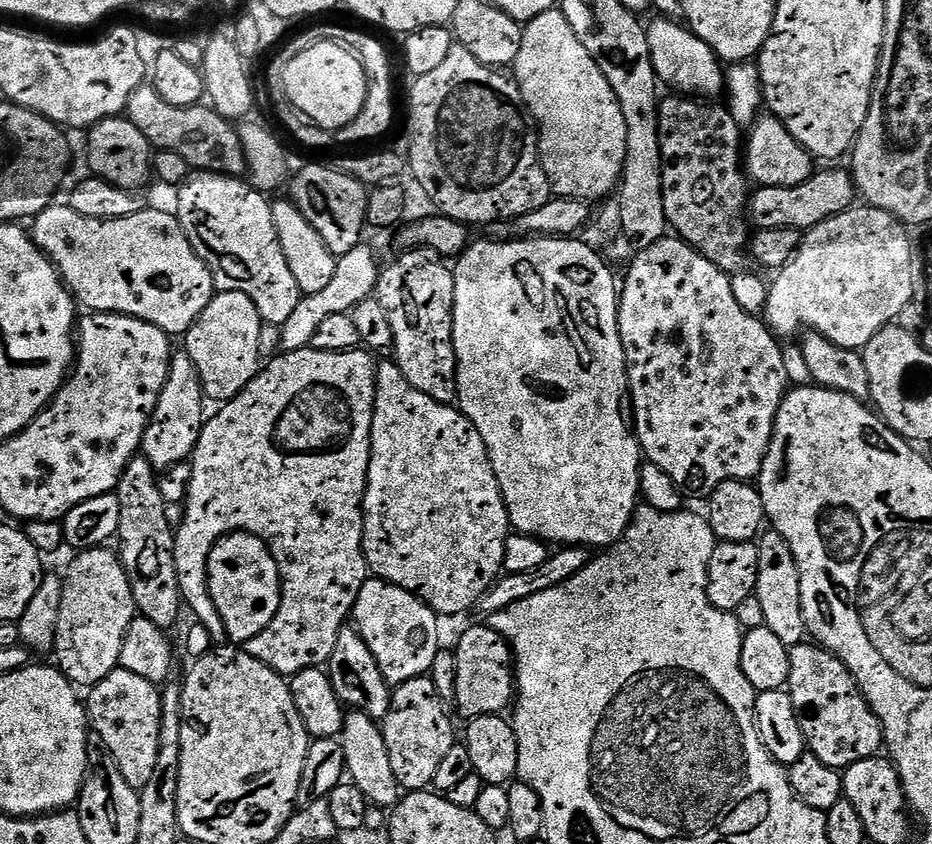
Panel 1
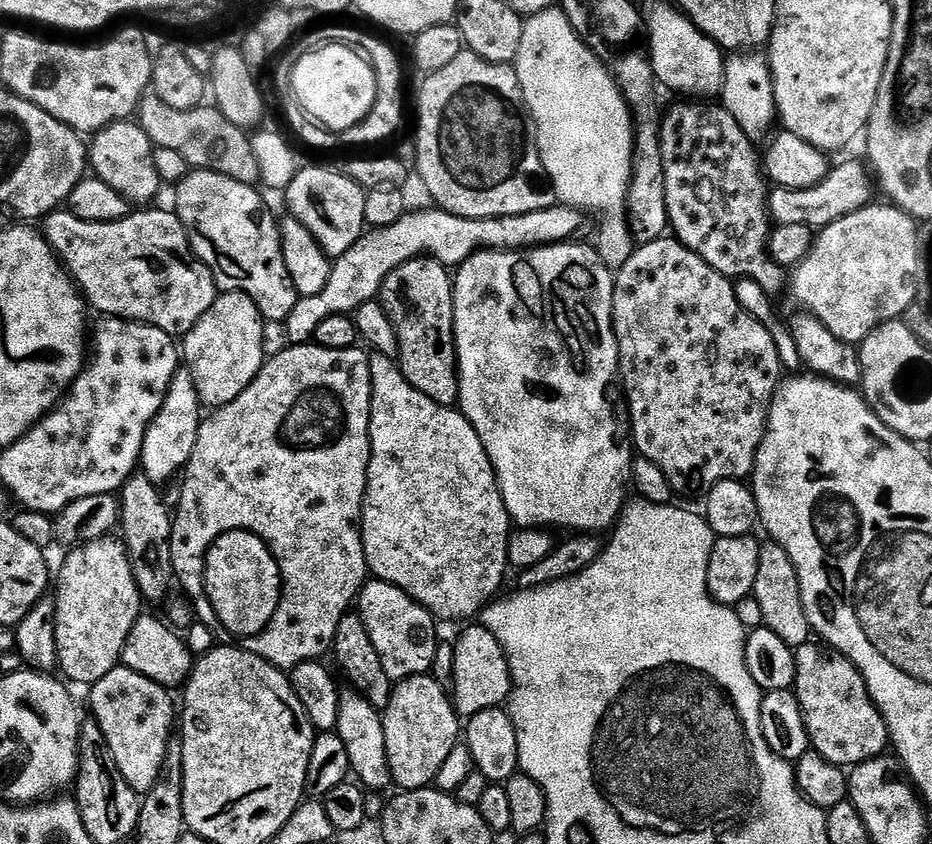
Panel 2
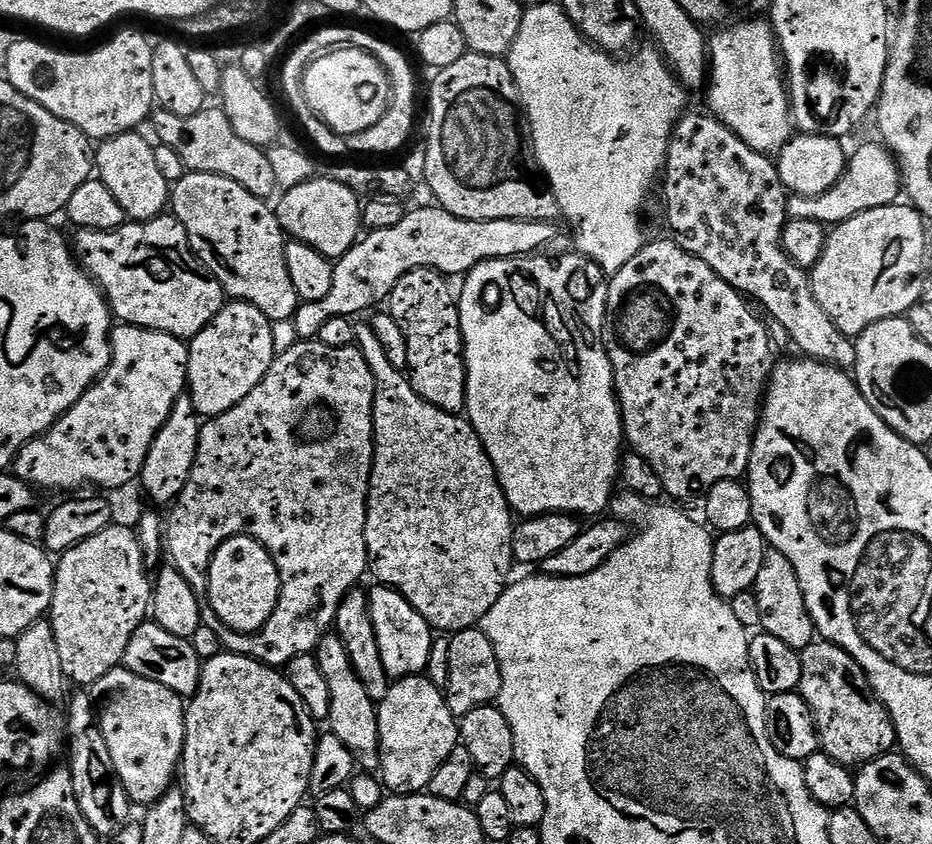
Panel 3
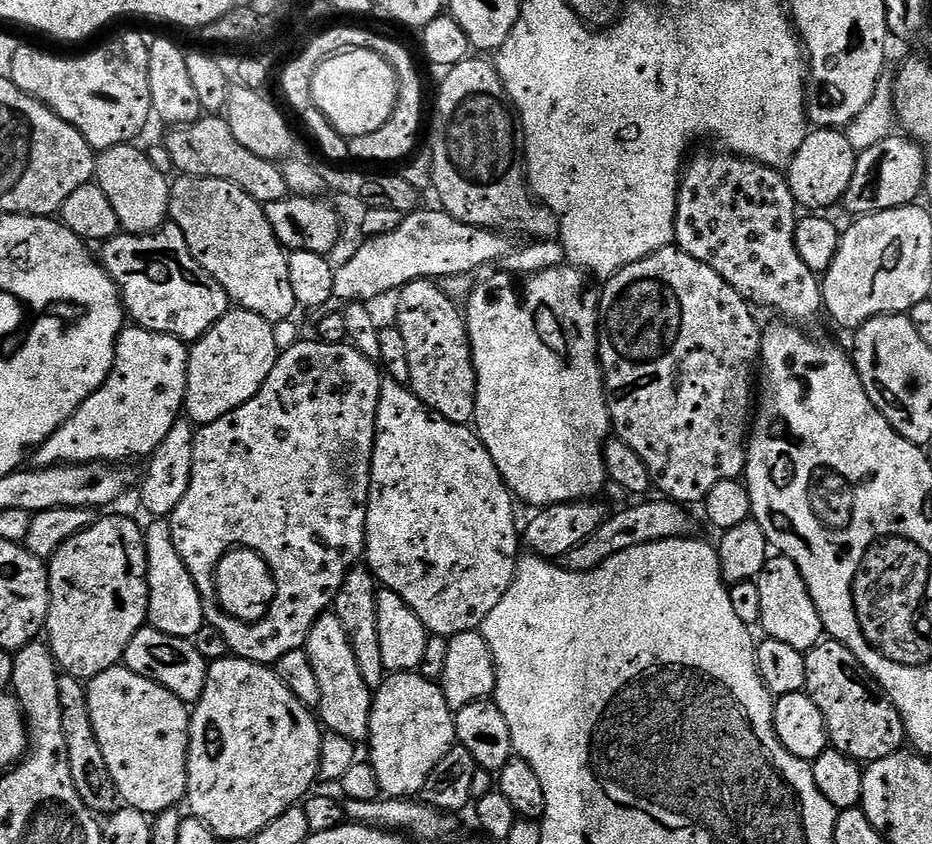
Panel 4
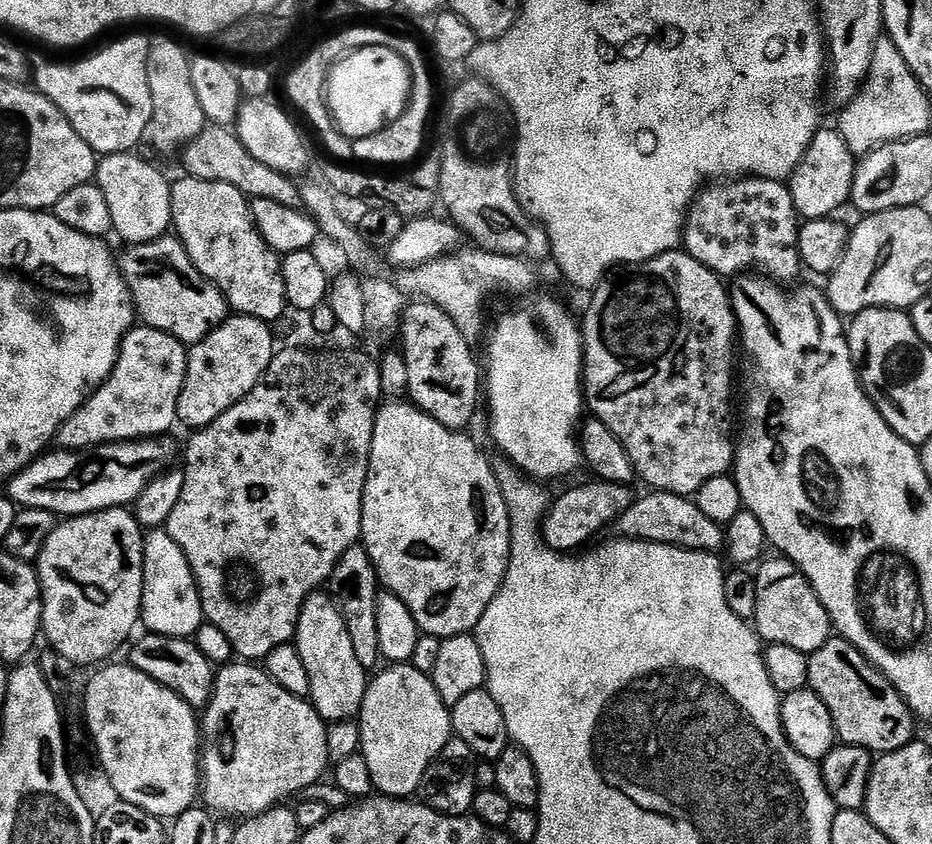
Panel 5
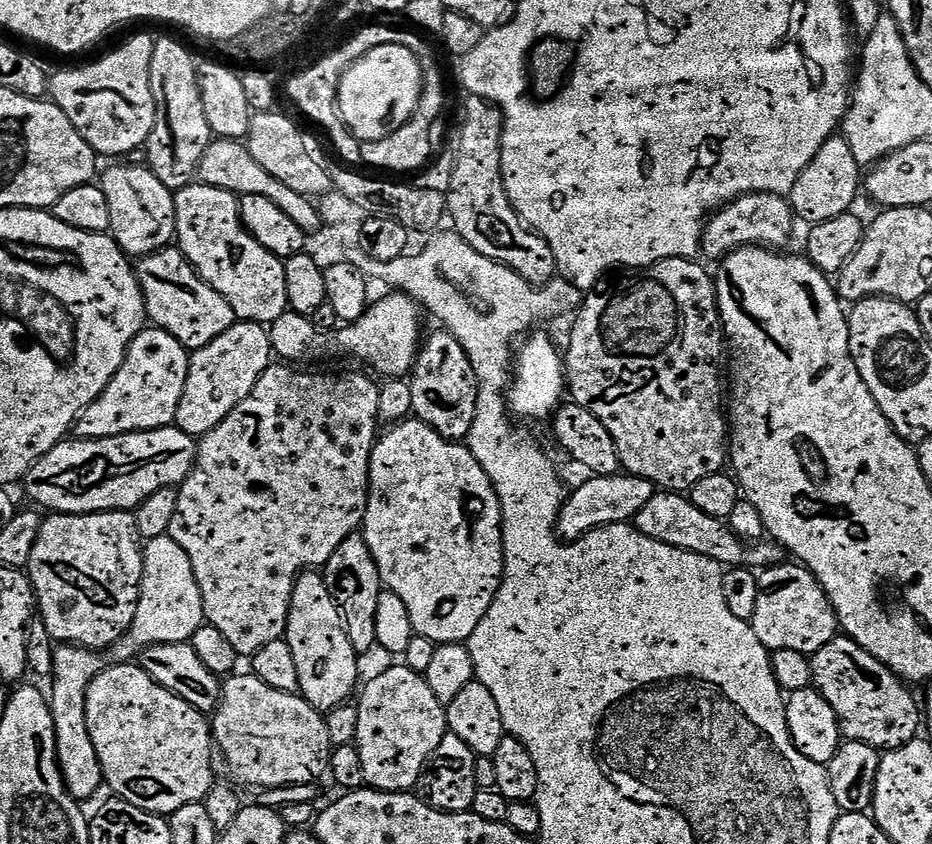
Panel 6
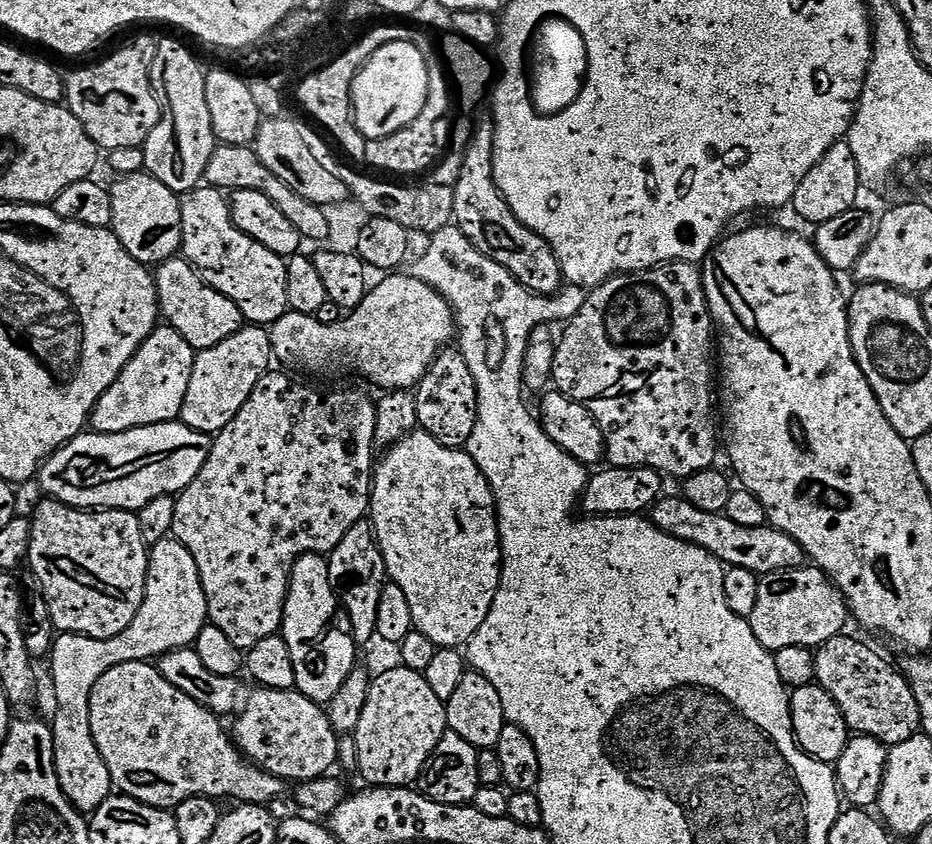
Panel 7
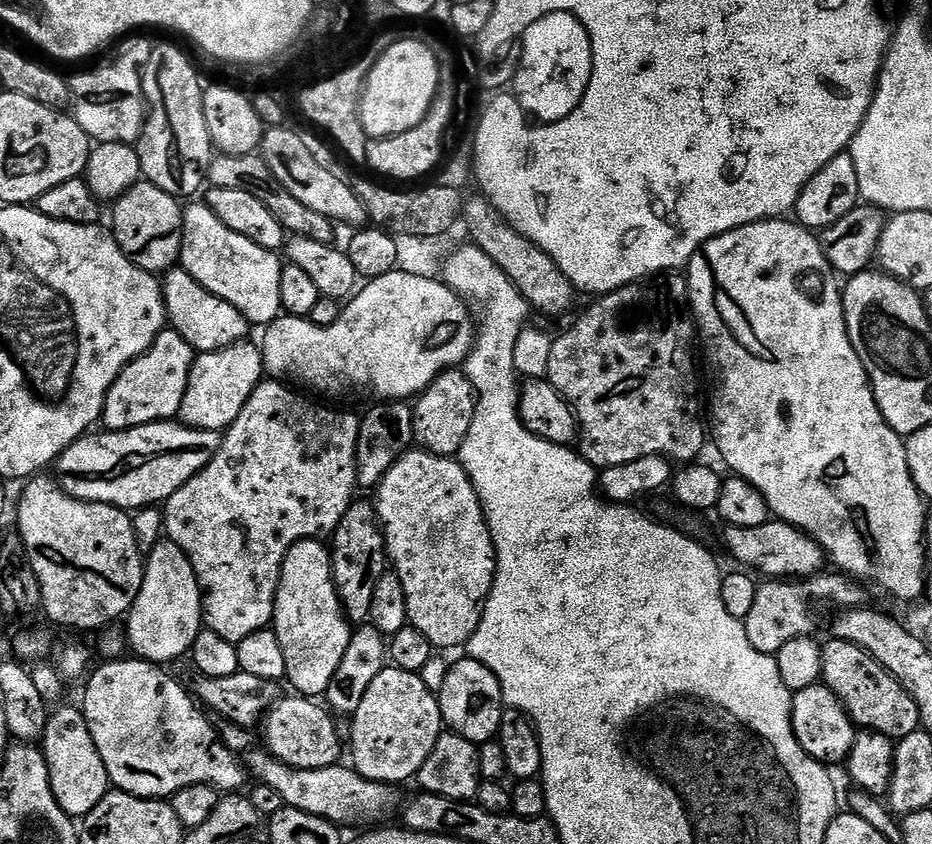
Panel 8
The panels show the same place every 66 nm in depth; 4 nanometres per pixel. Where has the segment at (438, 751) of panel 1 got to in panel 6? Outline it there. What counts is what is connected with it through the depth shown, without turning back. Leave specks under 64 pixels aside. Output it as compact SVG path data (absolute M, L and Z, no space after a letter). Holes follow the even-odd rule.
M407 666L380 672L358 696L358 730L354 745L361 755L364 783L379 792L406 792L415 789L428 759L448 731L445 705L434 698L434 690L421 673Z

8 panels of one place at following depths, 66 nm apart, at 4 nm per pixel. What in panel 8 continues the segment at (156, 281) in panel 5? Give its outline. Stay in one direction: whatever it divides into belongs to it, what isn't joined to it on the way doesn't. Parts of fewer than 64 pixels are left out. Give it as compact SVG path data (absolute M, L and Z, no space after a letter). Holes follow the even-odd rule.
M176 266L163 277L162 287L164 289L164 307L166 309L166 320L178 335L197 353L213 352L222 350L231 344L245 339L249 334L250 325L246 317L230 302L210 294L183 268Z

